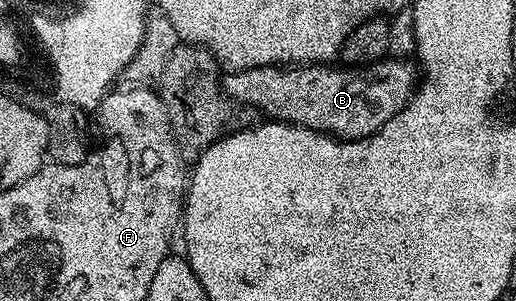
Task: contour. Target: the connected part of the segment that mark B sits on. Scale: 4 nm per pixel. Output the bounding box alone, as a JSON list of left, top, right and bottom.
[221,59,420,141]

